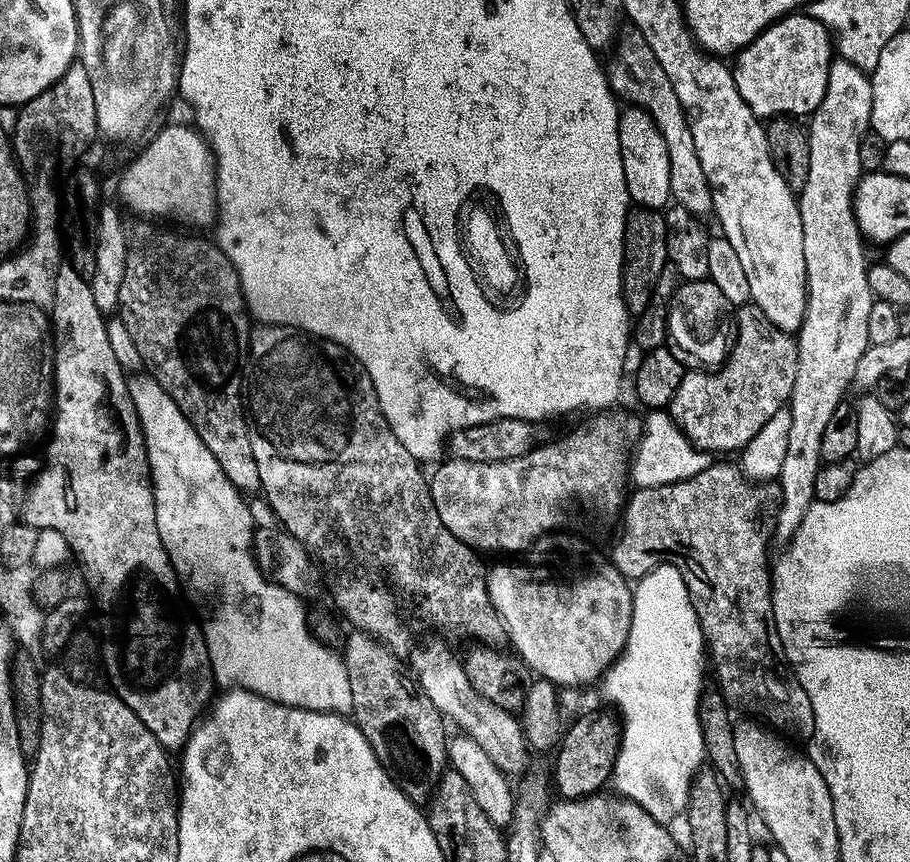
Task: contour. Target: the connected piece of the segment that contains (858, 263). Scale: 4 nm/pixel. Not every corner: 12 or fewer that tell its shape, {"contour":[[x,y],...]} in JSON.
{"contour":[[828,66],[798,192],[806,307],[774,536],[812,505],[822,430],[870,346],[852,202],[871,75]]}

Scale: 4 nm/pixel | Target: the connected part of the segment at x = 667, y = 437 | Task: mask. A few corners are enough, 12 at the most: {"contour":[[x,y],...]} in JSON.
{"contour":[[669,413],[642,420],[630,456],[637,489],[702,474],[710,457],[692,448]]}

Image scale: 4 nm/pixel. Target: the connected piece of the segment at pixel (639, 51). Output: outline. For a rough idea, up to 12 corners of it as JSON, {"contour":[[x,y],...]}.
{"contour":[[619,37],[612,94],[652,115],[670,158],[671,199],[713,211],[682,102],[646,38]]}

